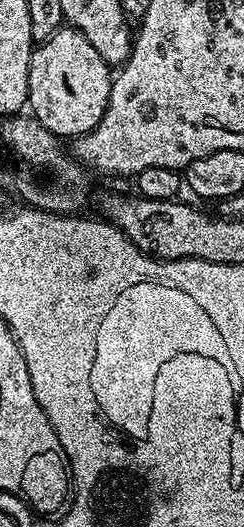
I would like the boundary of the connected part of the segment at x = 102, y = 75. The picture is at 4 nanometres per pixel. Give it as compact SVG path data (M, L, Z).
M64 26L32 51L27 104L30 115L54 136L84 136L101 122L113 87L113 68L93 50L89 38L76 28Z

